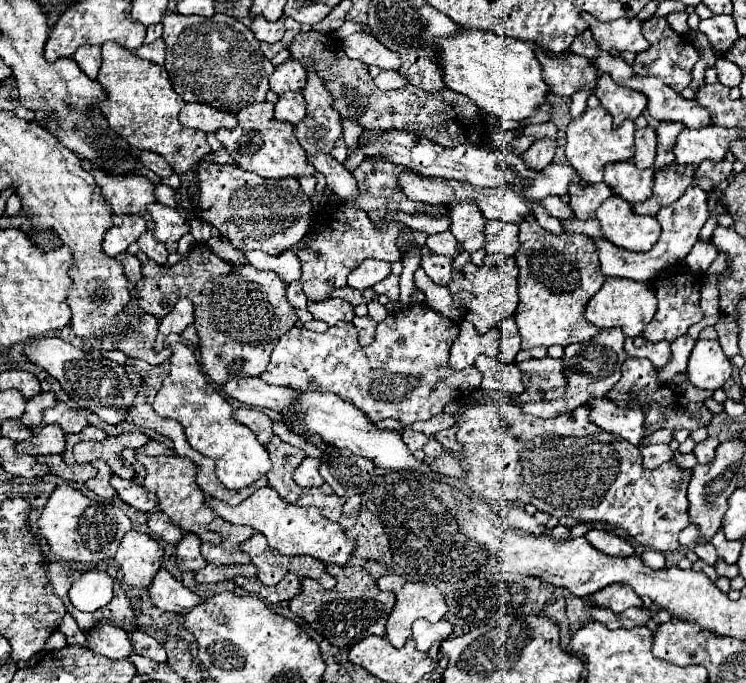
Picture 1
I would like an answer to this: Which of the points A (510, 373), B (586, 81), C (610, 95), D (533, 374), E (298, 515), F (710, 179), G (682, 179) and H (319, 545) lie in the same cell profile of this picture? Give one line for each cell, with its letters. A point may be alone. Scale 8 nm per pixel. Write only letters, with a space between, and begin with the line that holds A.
A
B
C
D
E H
F
G

